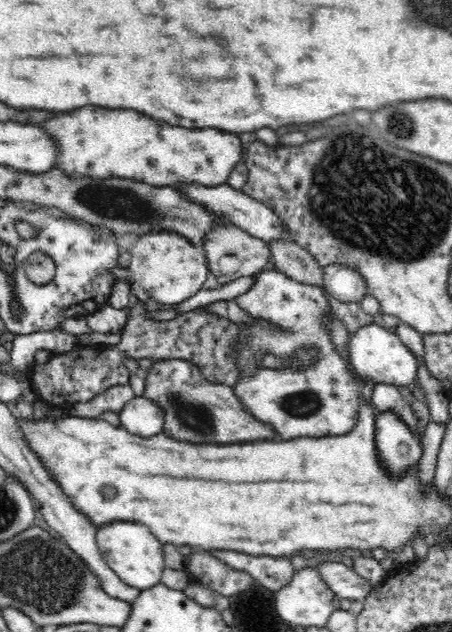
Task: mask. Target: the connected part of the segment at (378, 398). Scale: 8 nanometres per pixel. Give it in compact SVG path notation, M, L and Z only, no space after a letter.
M374 384L371 400L371 405L376 411L390 411L391 409L396 411L396 415L414 431L414 426L416 426L414 412L394 385Z

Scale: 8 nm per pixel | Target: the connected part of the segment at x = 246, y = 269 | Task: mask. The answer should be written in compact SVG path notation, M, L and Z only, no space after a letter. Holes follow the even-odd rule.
M230 223L226 225L218 225L217 227L210 229L205 234L205 243L203 244L203 247L205 248L209 270L220 286L228 284L229 282L232 282L232 280L240 278L240 276L254 277L266 268L266 264L270 262L271 258L271 250L268 242L256 238L255 236L248 234L243 228ZM232 254L240 260L240 267L233 275L222 274L218 262L220 262L220 258L224 258L224 256L232 256Z

